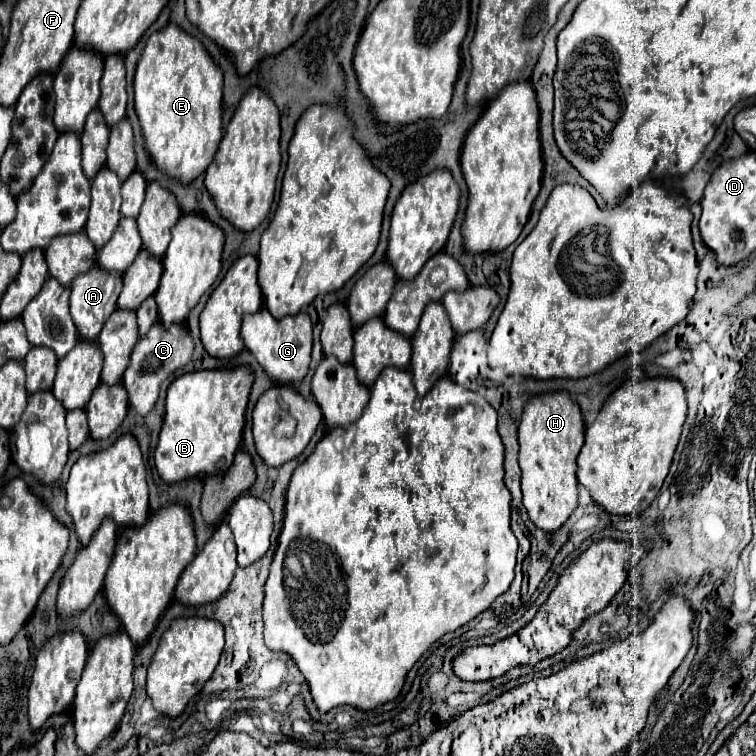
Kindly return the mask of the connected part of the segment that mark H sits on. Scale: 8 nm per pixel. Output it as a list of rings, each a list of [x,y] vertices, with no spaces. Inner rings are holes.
[[[553,392],[535,396],[525,404],[523,420],[519,424],[519,466],[521,466],[521,490],[523,506],[529,512],[529,520],[543,532],[553,534],[559,530],[567,518],[577,508],[577,456],[585,442],[585,422],[579,406],[571,400],[567,392]]]

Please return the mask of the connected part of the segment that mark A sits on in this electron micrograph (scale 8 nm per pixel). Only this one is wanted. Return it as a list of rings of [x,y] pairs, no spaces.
[[[93,266],[89,272],[85,272],[83,276],[77,276],[73,280],[73,284],[71,284],[71,316],[79,330],[79,336],[83,340],[91,340],[91,342],[97,340],[101,328],[111,316],[111,312],[115,310],[119,292],[121,292],[121,274],[101,270],[99,266]]]

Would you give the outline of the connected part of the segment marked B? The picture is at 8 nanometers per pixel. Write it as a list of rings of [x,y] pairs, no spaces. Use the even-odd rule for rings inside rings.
[[[245,366],[187,372],[171,382],[165,402],[165,418],[153,456],[159,476],[167,484],[229,470],[241,444],[251,384],[253,372]]]

